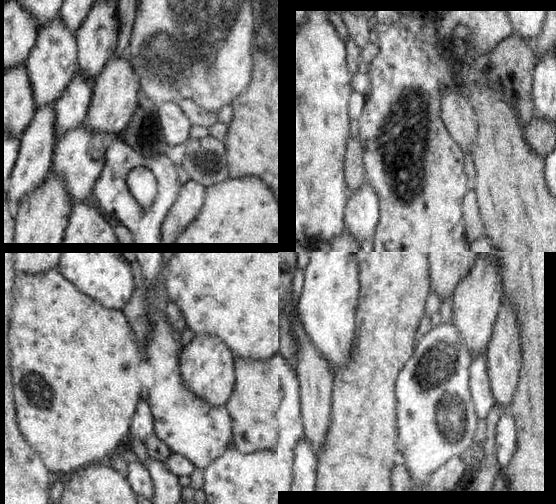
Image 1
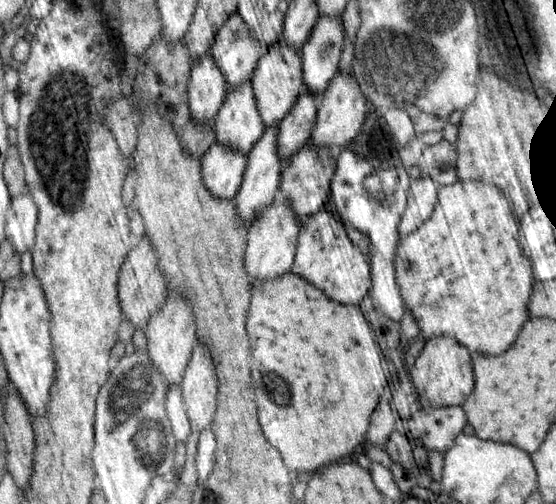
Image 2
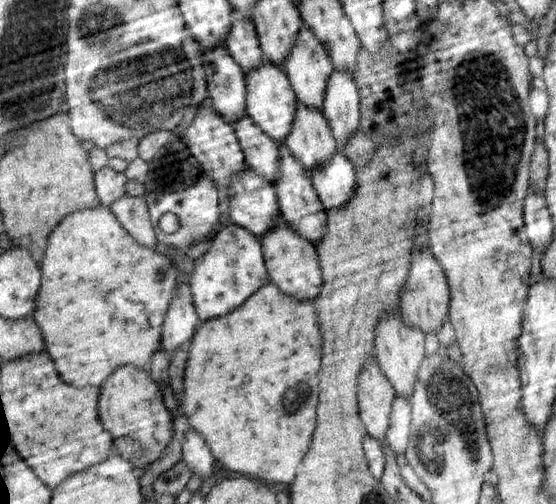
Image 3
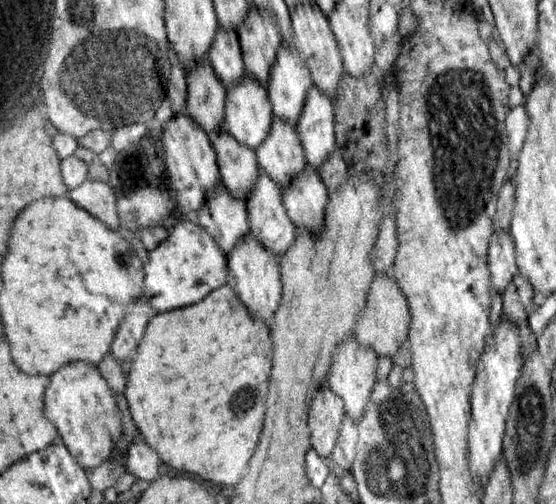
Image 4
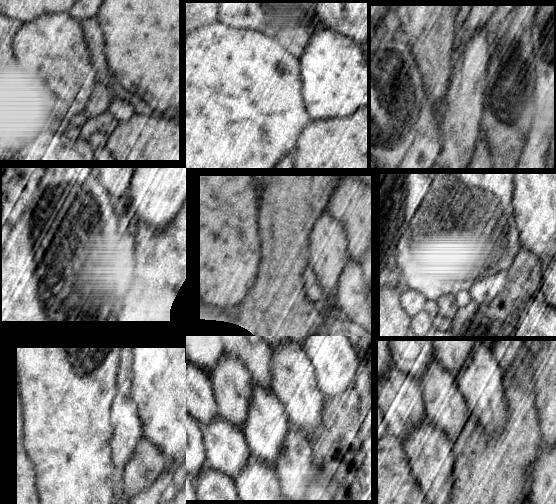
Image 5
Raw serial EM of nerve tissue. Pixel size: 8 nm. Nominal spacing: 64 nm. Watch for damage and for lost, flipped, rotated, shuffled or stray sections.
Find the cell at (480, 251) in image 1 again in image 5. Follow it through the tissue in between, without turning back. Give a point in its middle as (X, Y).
(555, 489)

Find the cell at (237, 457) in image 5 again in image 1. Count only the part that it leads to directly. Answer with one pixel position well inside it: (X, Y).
(53, 59)

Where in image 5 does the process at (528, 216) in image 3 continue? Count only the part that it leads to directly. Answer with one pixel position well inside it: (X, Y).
(129, 428)

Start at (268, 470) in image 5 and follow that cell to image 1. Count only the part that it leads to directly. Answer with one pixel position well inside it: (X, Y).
(10, 105)

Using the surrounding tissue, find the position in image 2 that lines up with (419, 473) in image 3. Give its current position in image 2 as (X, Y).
(160, 475)

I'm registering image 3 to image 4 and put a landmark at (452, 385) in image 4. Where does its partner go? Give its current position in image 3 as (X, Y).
(502, 363)

